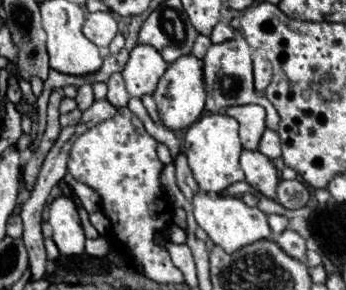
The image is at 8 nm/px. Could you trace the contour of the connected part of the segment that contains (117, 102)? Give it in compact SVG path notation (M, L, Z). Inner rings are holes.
M112 74L112 78L108 80L108 96L106 100L116 106L116 108L124 108L130 100L126 88L124 88L124 80L122 80L122 74Z

